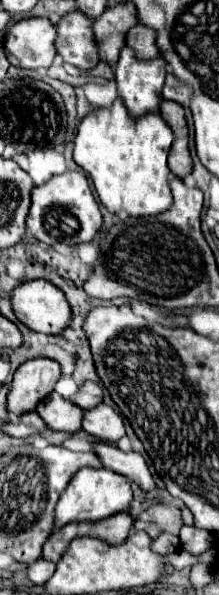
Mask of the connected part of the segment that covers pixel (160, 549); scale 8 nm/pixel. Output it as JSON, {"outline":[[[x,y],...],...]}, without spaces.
{"outline":[[[162,532],[158,538],[154,538],[152,540],[152,550],[156,550],[158,554],[172,554],[172,552],[176,552],[180,548],[180,540],[178,540],[178,536],[174,536],[174,534],[168,534],[168,532]]]}

